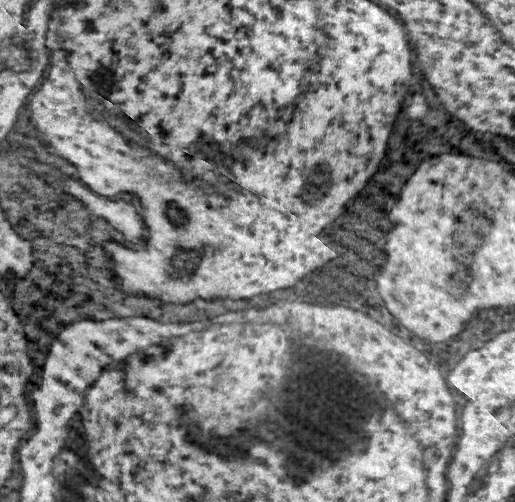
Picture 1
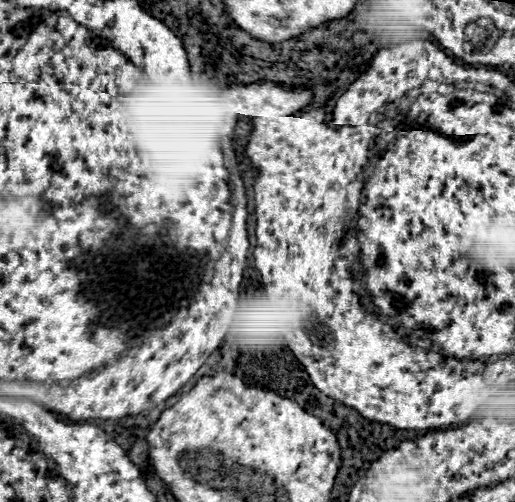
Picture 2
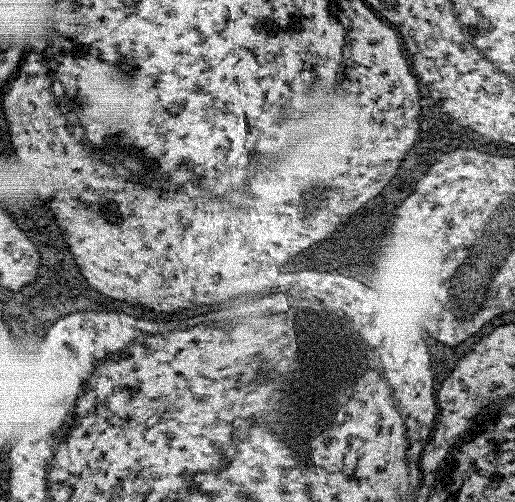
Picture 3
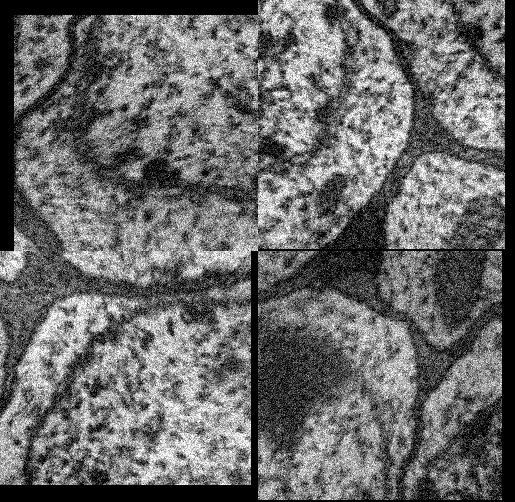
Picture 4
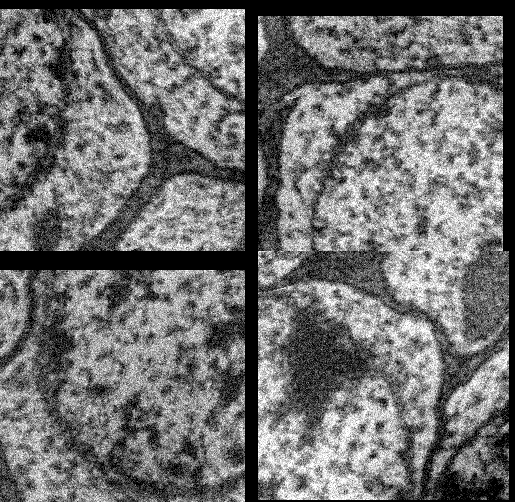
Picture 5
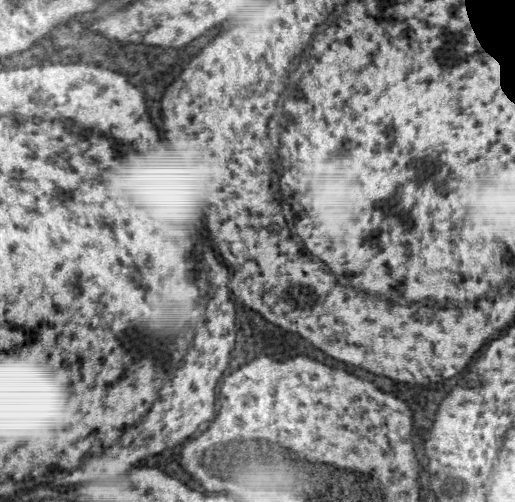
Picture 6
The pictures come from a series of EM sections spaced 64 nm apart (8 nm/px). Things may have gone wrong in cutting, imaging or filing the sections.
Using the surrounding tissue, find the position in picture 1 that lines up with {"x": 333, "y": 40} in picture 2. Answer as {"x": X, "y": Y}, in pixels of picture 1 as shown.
{"x": 29, "y": 203}

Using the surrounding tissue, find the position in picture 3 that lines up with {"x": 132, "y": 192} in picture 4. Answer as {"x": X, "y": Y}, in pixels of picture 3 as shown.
{"x": 133, "y": 190}

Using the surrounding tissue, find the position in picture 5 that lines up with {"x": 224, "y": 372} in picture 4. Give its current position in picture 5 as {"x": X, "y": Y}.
{"x": 495, "y": 136}

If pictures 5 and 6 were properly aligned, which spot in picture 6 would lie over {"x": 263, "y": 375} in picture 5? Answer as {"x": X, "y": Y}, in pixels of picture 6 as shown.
{"x": 134, "y": 293}

